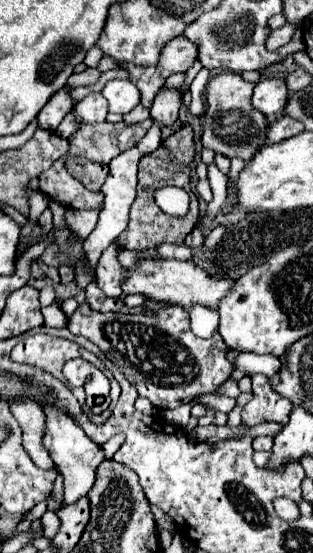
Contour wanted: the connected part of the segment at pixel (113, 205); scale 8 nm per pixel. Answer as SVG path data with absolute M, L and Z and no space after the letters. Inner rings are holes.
M154 124L146 136L136 144L136 148L130 148L126 152L122 152L120 156L116 156L114 160L110 160L110 174L102 186L102 194L104 194L104 208L100 212L100 218L98 218L98 224L94 228L94 232L84 240L84 260L90 264L90 266L96 266L100 254L128 228L128 214L130 214L130 206L134 202L134 196L136 196L136 172L138 172L138 162L140 162L140 156L144 156L144 152L154 152L158 146L160 146L160 140L162 140L162 126L160 124Z

